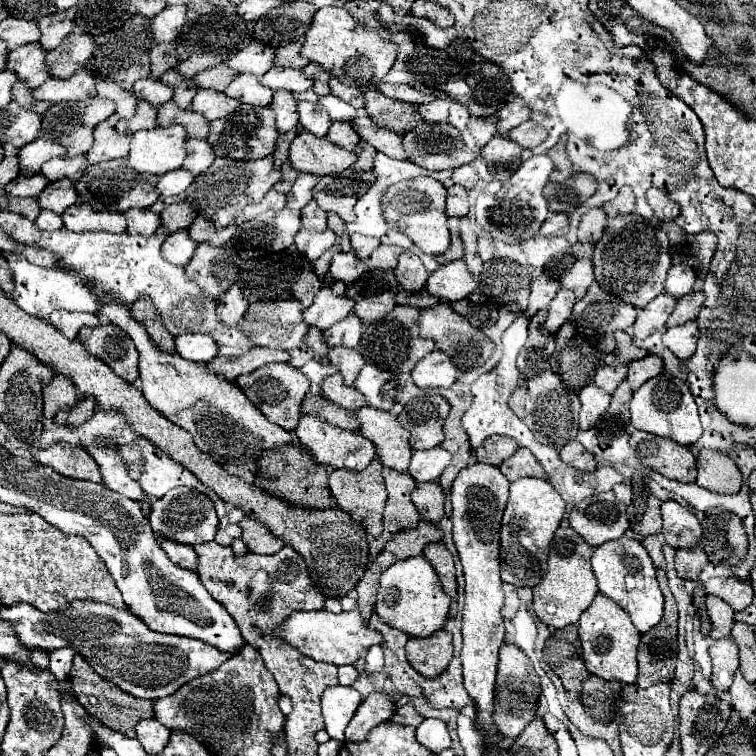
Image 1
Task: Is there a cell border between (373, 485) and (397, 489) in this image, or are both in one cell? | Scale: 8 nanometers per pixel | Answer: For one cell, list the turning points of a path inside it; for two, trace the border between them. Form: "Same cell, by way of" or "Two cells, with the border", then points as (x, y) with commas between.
Two cells, with the border (372, 538), (379, 537), (383, 531), (383, 512), (387, 501), (387, 489), (385, 486), (385, 479), (383, 476), (383, 470), (385, 470), (385, 468)

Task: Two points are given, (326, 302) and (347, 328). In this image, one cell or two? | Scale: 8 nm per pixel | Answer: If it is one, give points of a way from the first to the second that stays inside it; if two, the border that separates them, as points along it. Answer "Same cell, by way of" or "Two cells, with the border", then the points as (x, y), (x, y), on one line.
Two cells, with the border (324, 332), (326, 331), (326, 329), (332, 327), (334, 323), (342, 321), (342, 319), (345, 319), (351, 312), (353, 312)

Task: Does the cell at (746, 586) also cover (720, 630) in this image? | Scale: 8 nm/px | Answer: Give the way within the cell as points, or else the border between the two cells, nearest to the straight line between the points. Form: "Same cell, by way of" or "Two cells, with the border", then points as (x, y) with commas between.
Two cells, with the border (705, 594), (717, 595), (718, 597), (725, 599), (726, 603), (729, 603), (735, 609), (735, 611)

